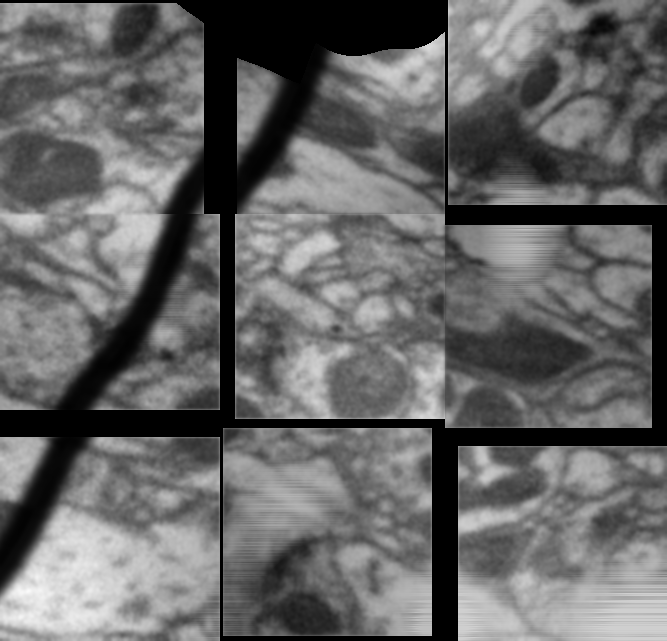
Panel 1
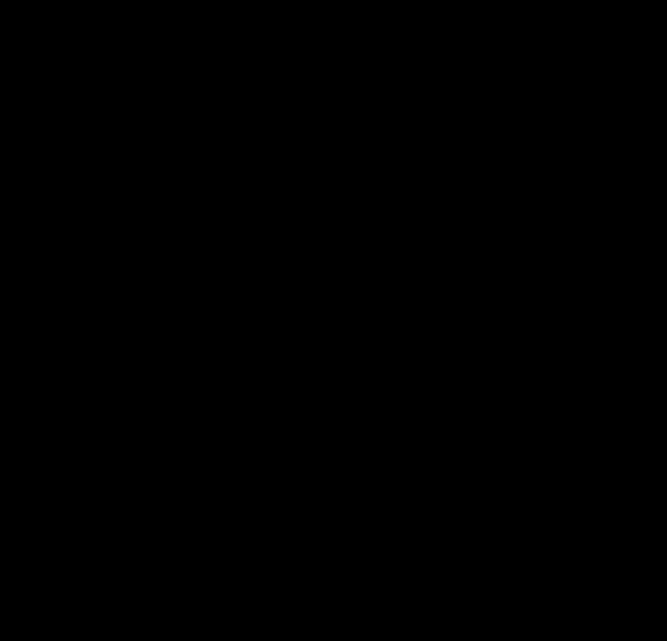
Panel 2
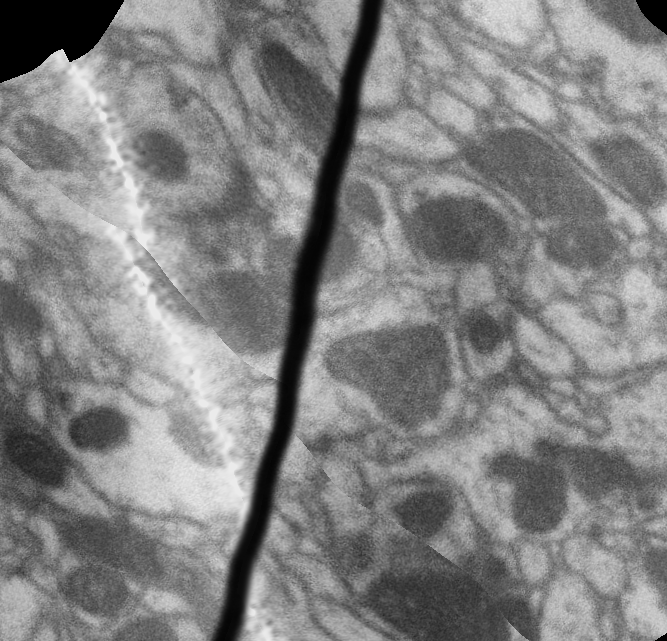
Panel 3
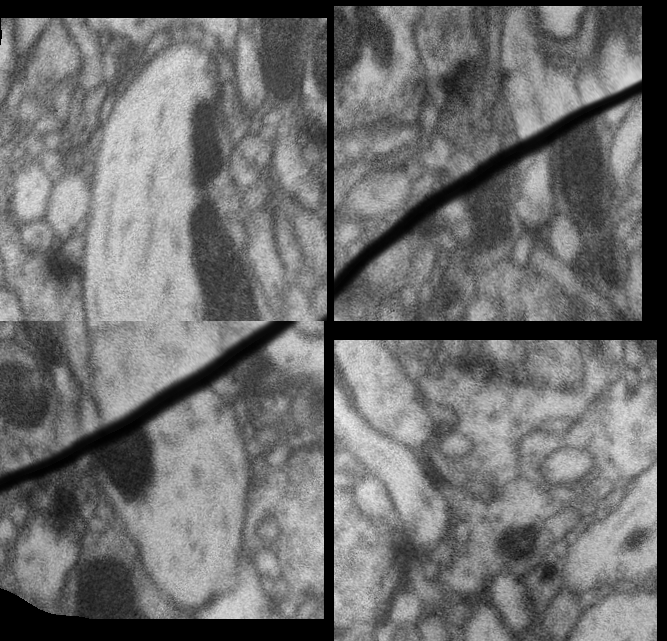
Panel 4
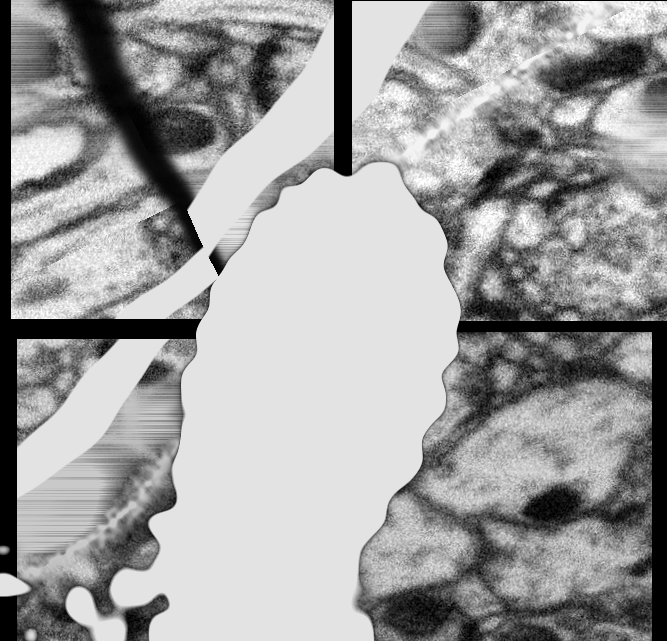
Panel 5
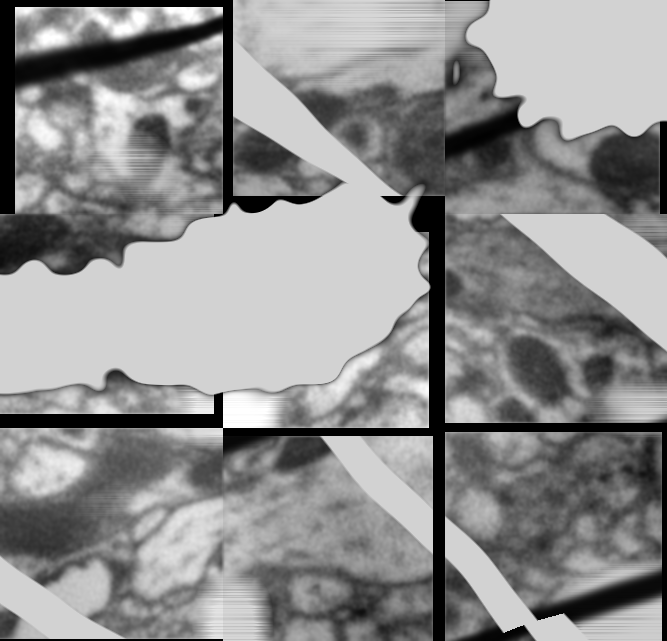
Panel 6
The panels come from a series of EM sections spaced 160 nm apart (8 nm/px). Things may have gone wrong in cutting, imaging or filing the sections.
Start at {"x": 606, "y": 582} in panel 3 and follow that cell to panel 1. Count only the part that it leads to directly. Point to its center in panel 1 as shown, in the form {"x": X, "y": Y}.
{"x": 593, "y": 473}

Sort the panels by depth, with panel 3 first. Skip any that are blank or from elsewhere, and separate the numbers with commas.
3, 1, 6, 4, 5

